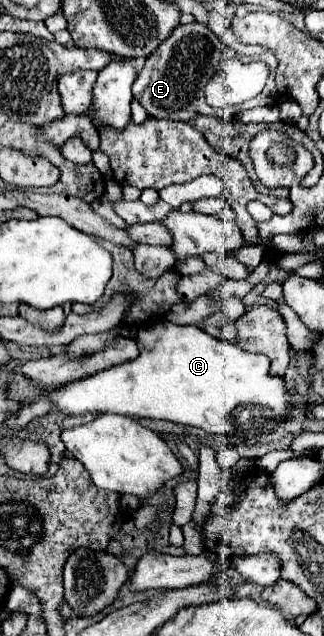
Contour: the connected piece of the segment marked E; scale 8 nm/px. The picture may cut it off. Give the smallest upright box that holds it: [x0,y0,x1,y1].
[133,23,227,121]

